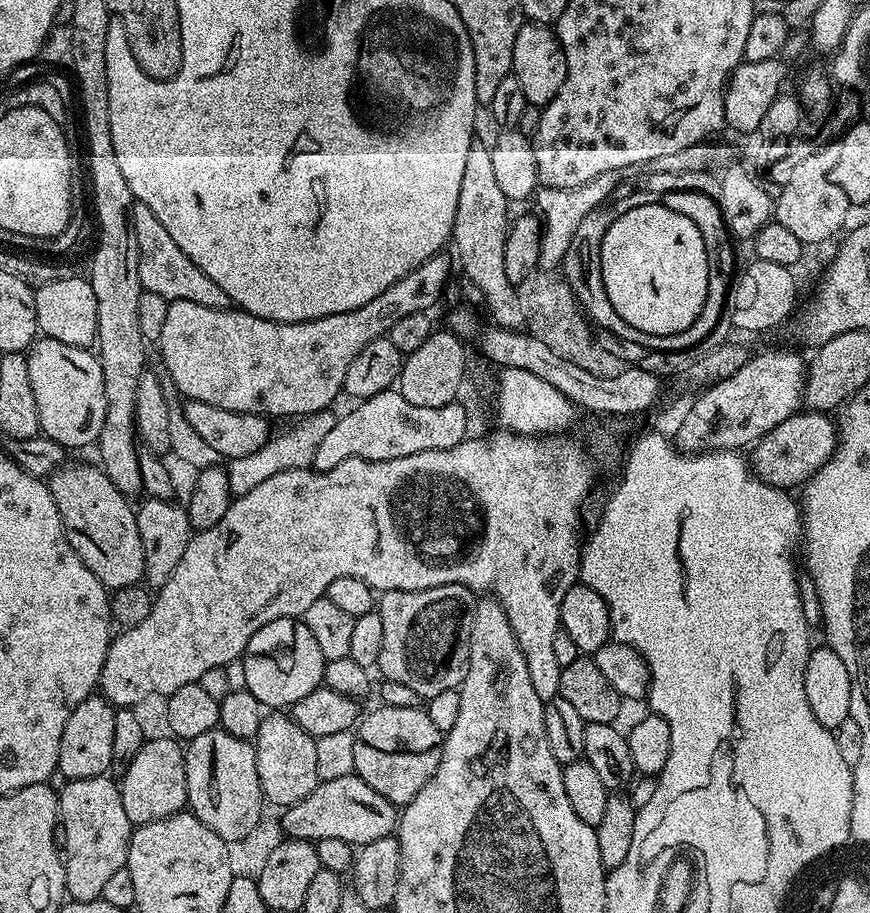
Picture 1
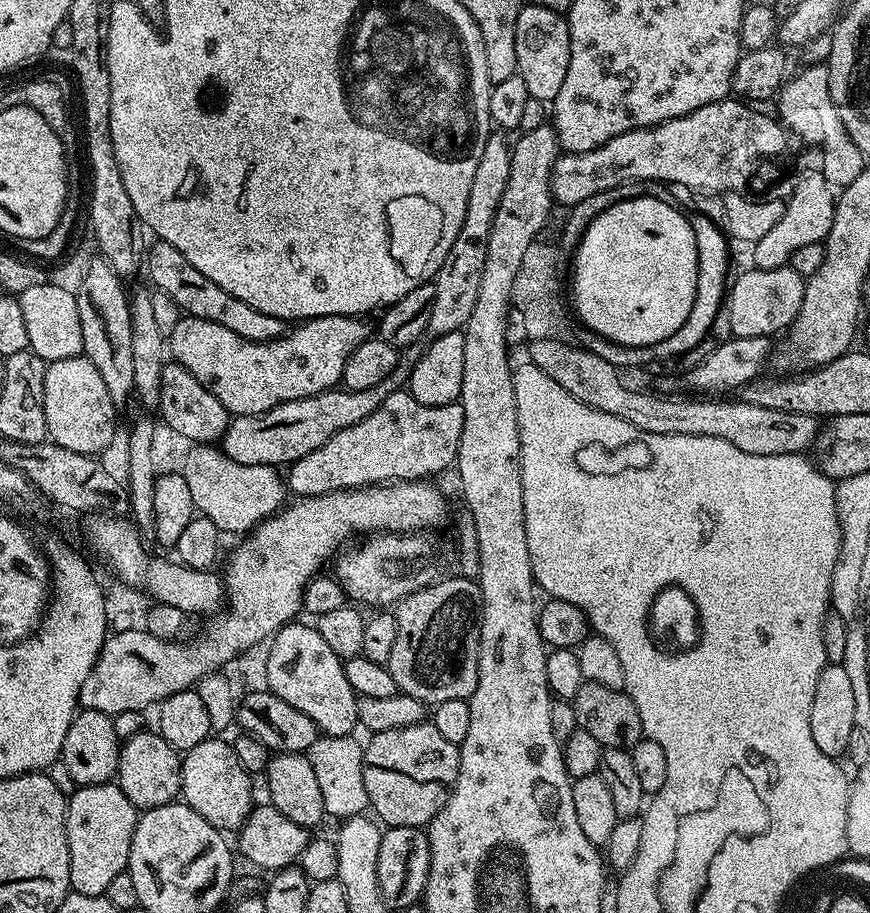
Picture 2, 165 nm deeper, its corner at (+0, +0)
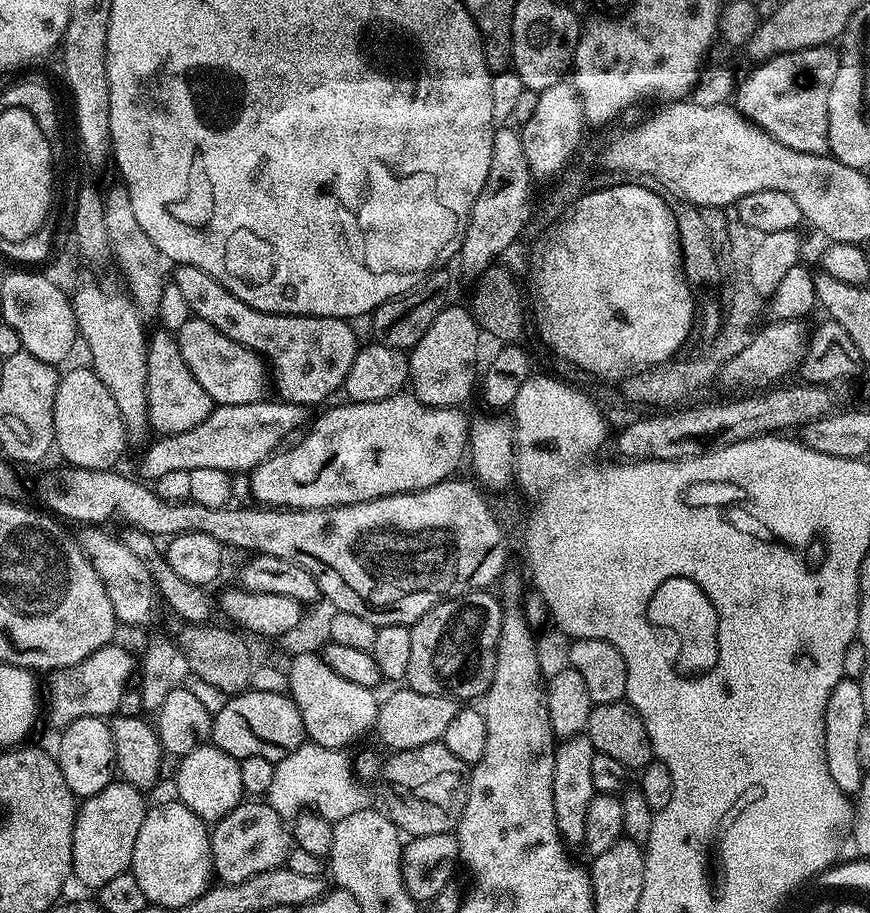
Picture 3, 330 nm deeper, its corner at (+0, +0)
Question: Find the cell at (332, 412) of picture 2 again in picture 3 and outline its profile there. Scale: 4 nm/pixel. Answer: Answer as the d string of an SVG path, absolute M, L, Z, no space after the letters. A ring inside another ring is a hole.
M287 402L268 403L221 404L213 407L206 422L198 422L198 426L194 426L194 430L186 430L182 434L173 436L161 435L156 438L156 441L153 439L143 449L143 451L145 450L144 461L140 464L141 474L139 473L139 475L145 481L154 482L158 478L162 478L162 474L170 474L170 470L193 472L194 470L213 468L229 474L251 473L252 469L263 464L285 443L283 440L295 428L303 429L305 427L305 405Z

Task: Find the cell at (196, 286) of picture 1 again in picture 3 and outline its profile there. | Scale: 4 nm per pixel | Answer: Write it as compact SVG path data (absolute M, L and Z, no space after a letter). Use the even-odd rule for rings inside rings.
M178 264L175 265L174 271L176 273L173 276L171 273L170 276L171 283L178 286L183 300L189 306L191 315L195 319L210 322L210 326L214 326L214 330L226 334L226 338L260 353L265 361L270 362L274 369L275 387L276 384L280 387L279 399L281 401L311 406L311 404L322 403L327 396L332 396L335 392L339 393L343 389L344 379L358 351L356 332L351 328L348 320L340 320L336 316L283 316L273 312L260 312L254 306L242 302L242 298L230 294L230 290L226 290L226 286L222 286L214 278L210 278L210 274L206 274L206 270L198 270L198 266Z

